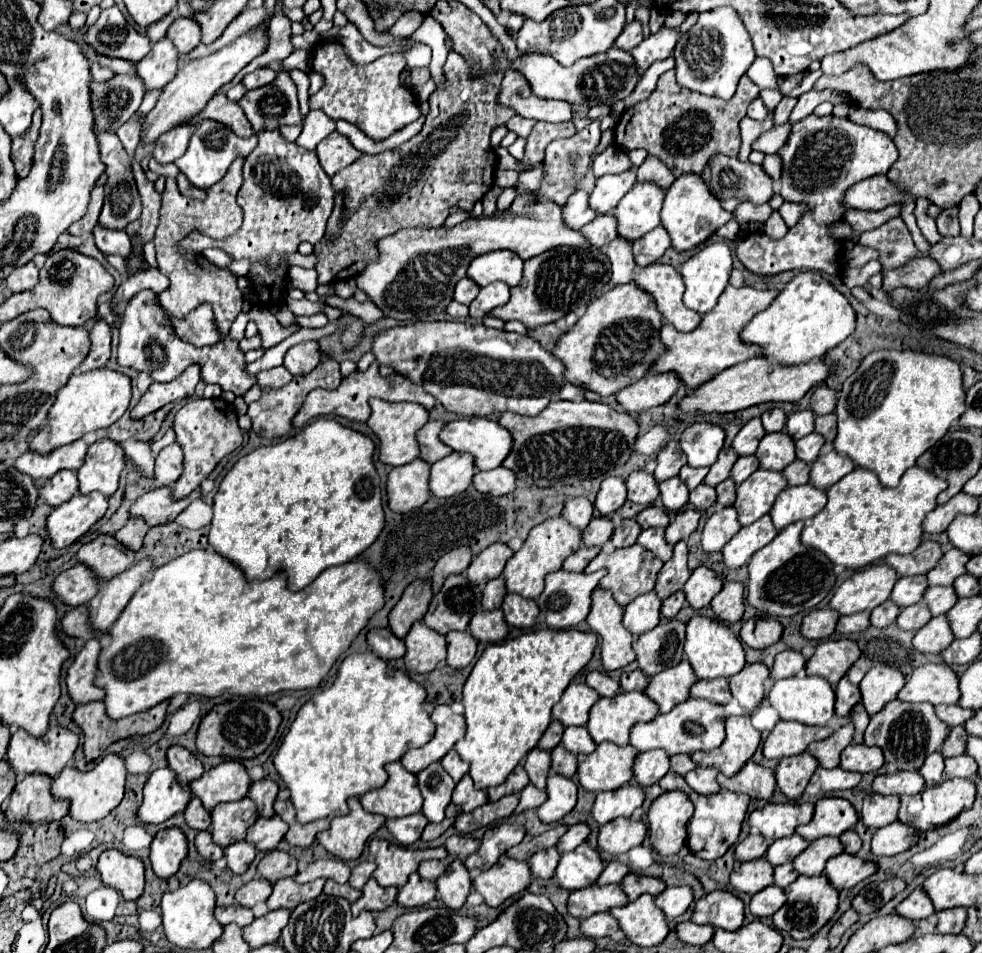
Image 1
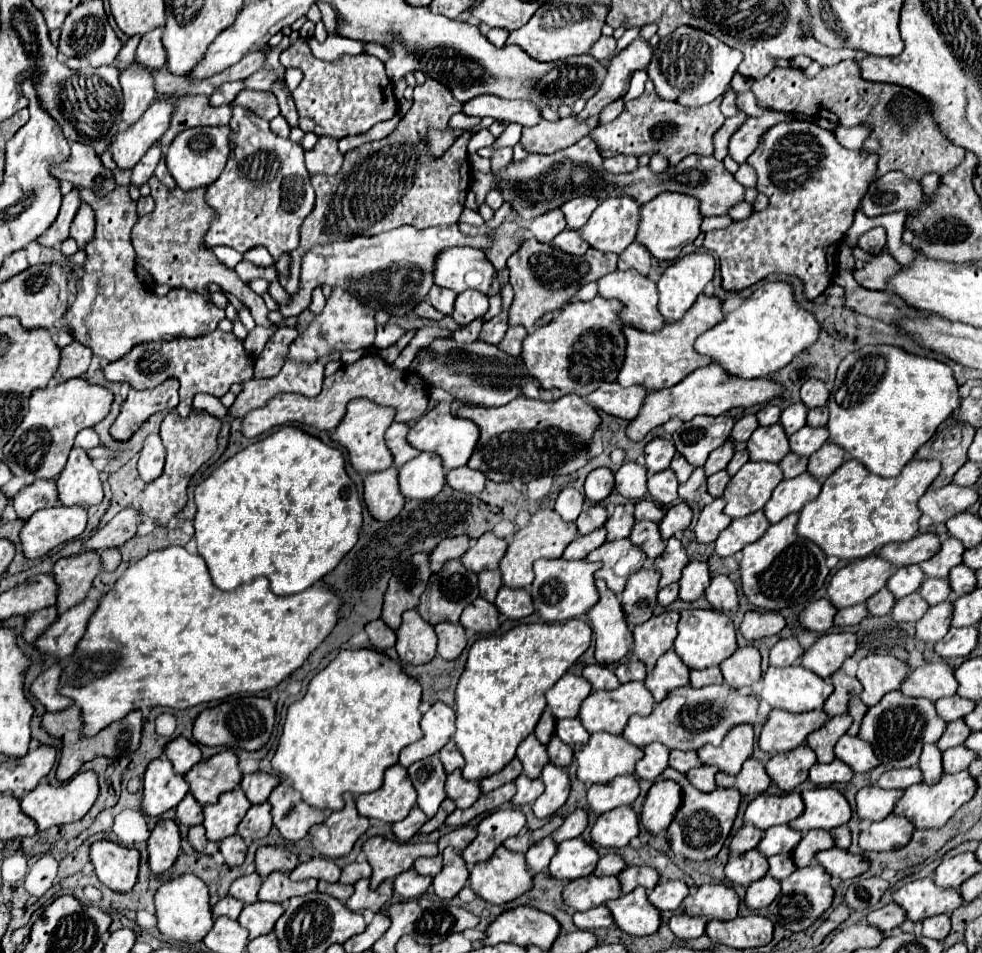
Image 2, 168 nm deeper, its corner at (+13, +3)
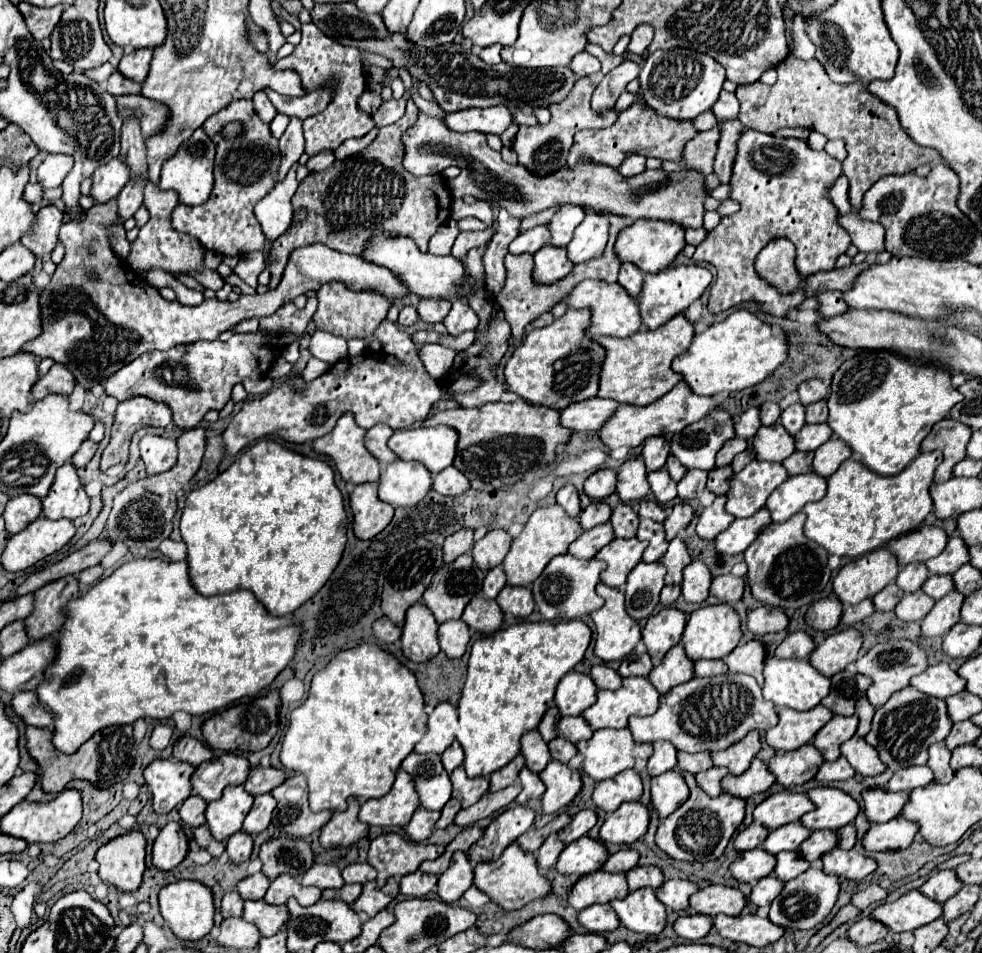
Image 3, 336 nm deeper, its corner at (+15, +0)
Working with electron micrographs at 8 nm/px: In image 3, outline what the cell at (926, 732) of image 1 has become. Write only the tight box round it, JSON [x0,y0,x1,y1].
[865,686,951,768]

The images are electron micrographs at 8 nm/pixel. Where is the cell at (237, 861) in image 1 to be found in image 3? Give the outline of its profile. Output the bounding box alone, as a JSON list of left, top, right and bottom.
[227,830,253,864]

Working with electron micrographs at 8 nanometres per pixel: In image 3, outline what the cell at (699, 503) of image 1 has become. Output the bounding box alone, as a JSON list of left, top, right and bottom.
[677,470,707,500]

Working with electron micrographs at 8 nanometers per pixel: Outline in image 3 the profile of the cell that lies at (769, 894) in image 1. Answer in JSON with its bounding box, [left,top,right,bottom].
[749,876,783,906]

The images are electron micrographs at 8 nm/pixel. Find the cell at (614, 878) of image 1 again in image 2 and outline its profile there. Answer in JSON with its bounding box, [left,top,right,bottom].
[595,855,625,875]

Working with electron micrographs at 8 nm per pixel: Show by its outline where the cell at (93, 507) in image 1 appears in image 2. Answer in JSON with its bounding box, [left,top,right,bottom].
[19,507,87,559]

